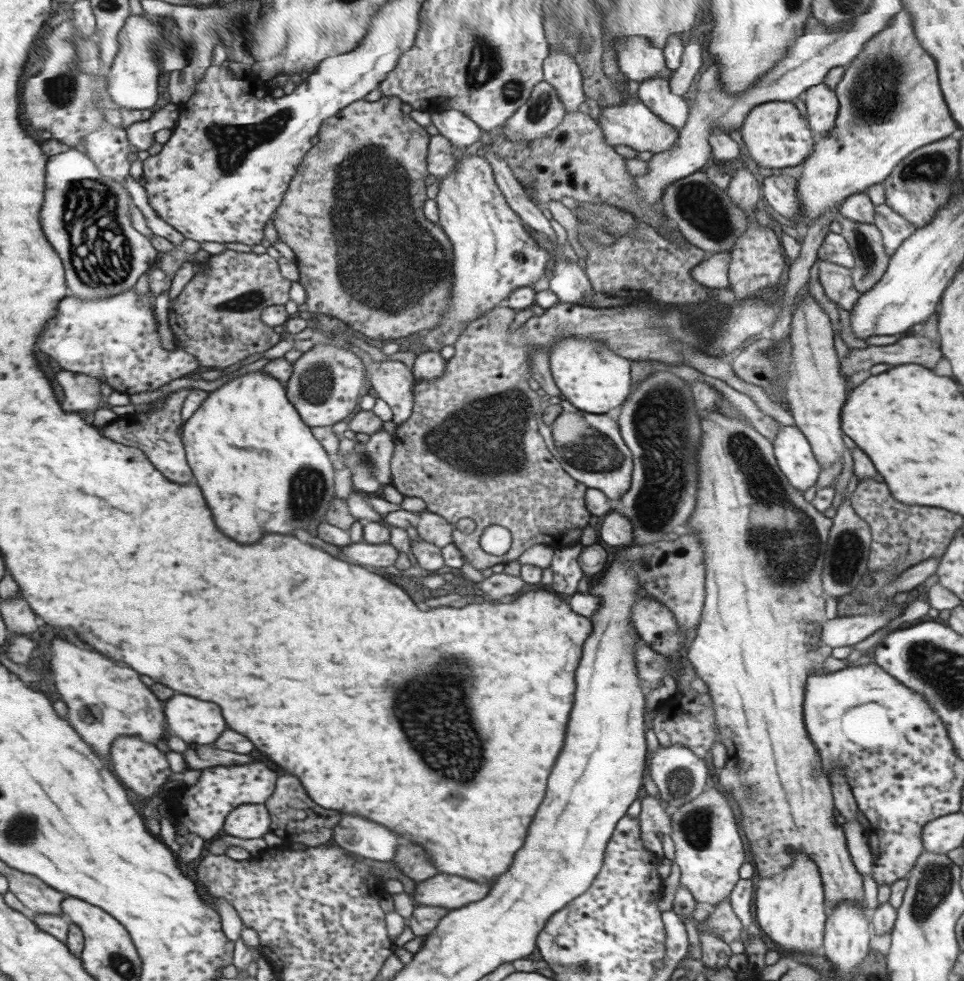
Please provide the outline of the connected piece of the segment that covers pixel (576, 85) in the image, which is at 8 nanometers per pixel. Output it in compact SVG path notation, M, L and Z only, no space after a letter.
M552 44L550 56L543 60L542 76L557 93L566 112L577 112L583 102L582 76L573 58Z

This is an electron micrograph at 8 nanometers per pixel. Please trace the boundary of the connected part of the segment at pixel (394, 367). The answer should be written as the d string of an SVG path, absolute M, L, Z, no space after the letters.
M370 360L367 374L377 396L391 409L391 421L398 425L409 418L414 408L412 370L400 361Z

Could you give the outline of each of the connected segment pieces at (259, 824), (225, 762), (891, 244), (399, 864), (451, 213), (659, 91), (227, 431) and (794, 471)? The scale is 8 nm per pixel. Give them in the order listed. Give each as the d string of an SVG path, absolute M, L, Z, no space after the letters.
M242 804L227 817L225 831L237 838L264 838L270 828L270 810L265 804Z
M199 746L184 753L187 765L193 770L212 768L213 766L231 766L231 764L251 764L255 758L245 754L235 754L227 750L219 750L215 746Z
M885 203L874 205L874 222L882 236L885 252L891 256L913 234L914 224Z
M411 844L399 846L399 856L394 856L393 862L394 866L415 884L431 879L437 874L437 870L423 856L423 850Z
M466 155L457 159L452 171L438 182L437 194L433 200L438 207L437 224L453 245L454 280L451 281L450 300L447 301L449 305L442 313L438 326L401 341L408 346L407 350L416 352L438 352L442 346L453 346L463 334L467 323L493 309L493 306L503 298L509 298L511 292L517 288L530 287L535 280L539 280L541 273L545 272L545 264L549 262L549 254L543 248L537 248L535 242L519 224L520 218L502 195L494 180L493 169L483 157Z
M651 77L640 82L634 89L639 100L649 110L662 118L664 123L679 130L686 121L688 109L681 96L673 94L668 89L668 80L663 77Z
M255 371L253 373L245 373L231 381L227 381L224 385L213 390L209 398L203 402L195 415L189 420L184 420L182 428L182 439L186 445L186 455L190 461L191 468L195 470L197 482L203 488L203 494L207 496L207 502L211 504L213 512L215 512L215 520L219 520L219 528L223 528L223 532L227 532L227 536L231 536L233 540L239 540L243 544L253 544L257 540L261 540L265 534L277 532L277 534L293 534L299 528L309 530L309 526L313 526L315 520L322 523L326 520L326 516L330 511L332 502L335 498L335 472L338 464L332 458L325 448L321 445L321 441L314 435L313 427L308 425L300 416L298 409L290 400L285 383L278 377L270 376L269 373Z
M779 426L772 443L775 460L789 483L801 493L814 486L821 468L797 426Z

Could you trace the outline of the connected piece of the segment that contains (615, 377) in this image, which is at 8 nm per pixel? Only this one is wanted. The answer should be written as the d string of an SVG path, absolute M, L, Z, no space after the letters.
M563 338L557 340L548 351L548 367L553 382L559 389L560 397L569 401L574 408L590 414L607 414L609 410L622 406L631 391L630 360L619 356L618 353L605 348L597 340L581 340L580 338Z

